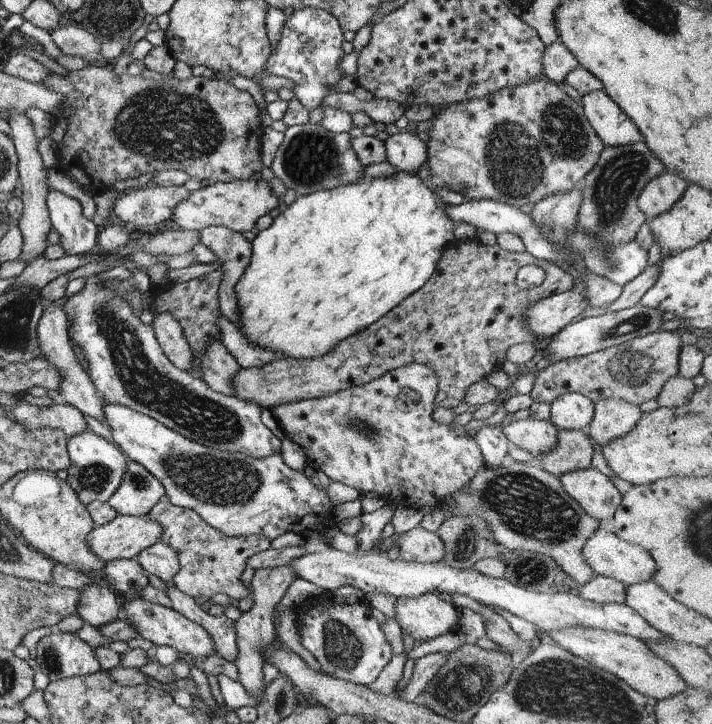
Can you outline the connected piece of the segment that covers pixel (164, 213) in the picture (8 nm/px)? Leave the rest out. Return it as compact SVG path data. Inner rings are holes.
M154 183L142 188L121 192L115 202L113 214L118 222L134 229L154 226L168 220L174 209L186 200L191 192L184 185L160 187Z

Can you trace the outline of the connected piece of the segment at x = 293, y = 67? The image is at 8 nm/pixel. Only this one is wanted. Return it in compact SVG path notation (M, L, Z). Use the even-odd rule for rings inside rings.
M304 7L294 10L292 16L287 18L283 29L281 30L281 38L278 42L276 52L272 53L265 64L265 72L274 76L284 76L294 81L295 97L309 110L320 106L324 97L330 94L329 88L342 78L338 69L338 60L345 54L343 49L344 31L341 29L338 20L329 12L322 9L312 7Z

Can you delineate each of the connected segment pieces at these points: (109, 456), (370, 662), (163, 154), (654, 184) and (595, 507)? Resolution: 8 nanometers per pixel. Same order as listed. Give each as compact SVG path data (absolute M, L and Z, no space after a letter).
M90 430L69 437L67 451L70 459L67 483L77 492L78 498L85 505L92 501L107 502L125 478L129 459L114 442L111 443Z
M367 601L351 605L334 605L297 610L297 630L304 648L318 660L324 673L337 679L368 686L378 678L382 668L396 652L386 640L381 626L371 615Z
M94 62L81 70L66 71L66 76L50 71L42 84L63 96L60 107L66 112L66 131L56 145L56 167L90 196L108 190L117 180L138 178L148 172L180 169L198 181L227 183L248 180L264 166L259 108L248 91L236 88L226 79L192 76L181 80L172 75L163 75L159 80L146 79L141 75L116 74L107 62Z
M662 171L657 177L650 179L637 198L637 205L648 220L670 210L682 198L688 182L683 178Z
M594 468L580 469L559 476L564 490L596 520L613 518L623 496L612 480Z

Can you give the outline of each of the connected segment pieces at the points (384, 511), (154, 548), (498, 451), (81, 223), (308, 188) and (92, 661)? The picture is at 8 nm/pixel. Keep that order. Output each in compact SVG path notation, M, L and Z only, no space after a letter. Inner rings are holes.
M386 504L373 513L363 513L361 516L362 528L355 535L358 542L358 552L370 553L374 542L380 540L382 530L388 522L391 521L394 509Z
M160 540L137 554L136 559L148 574L158 576L166 583L173 580L181 567L177 552Z
M500 425L477 428L473 439L483 454L483 459L486 462L485 466L494 468L494 466L506 461L510 442Z
M49 189L47 207L51 225L60 235L59 244L65 255L82 257L97 249L97 224L83 215L78 199Z
M318 123L288 127L270 168L274 176L287 189L294 190L298 197L319 190L332 190L340 185L358 184L365 178L365 166L355 153L352 139L348 132L333 133Z
M57 625L52 626L50 636L44 637L38 642L36 657L41 671L51 681L62 680L68 677L88 676L101 669L98 659L95 657L94 649L78 638L76 633L62 633Z

